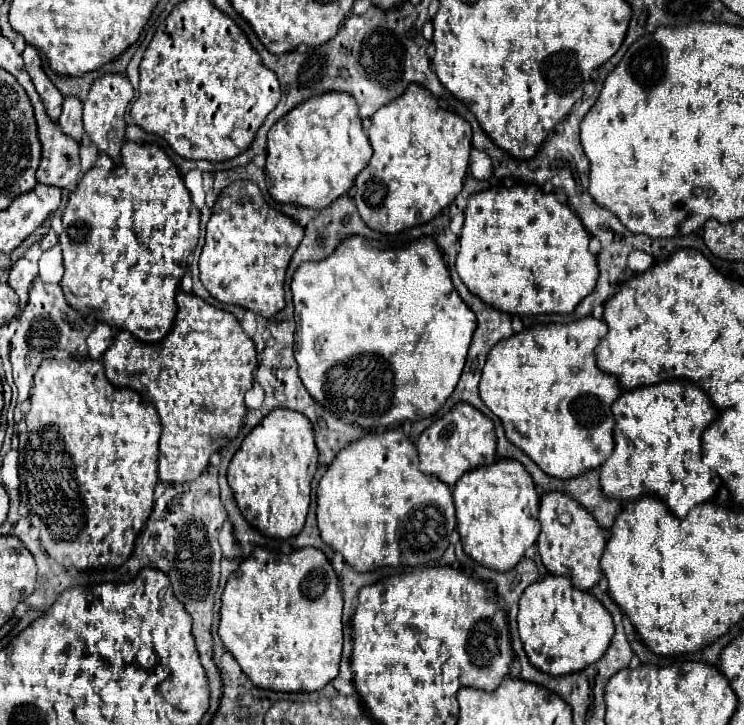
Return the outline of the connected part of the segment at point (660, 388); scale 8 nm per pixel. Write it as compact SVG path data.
M670 379L624 391L614 401L612 413L616 419L614 451L600 465L600 485L606 489L608 497L632 501L642 495L656 495L668 505L668 509L672 509L672 513L676 513L676 517L684 517L692 507L716 496L720 487L725 485L716 471L702 465L702 433L714 421L716 407L704 389L692 381Z

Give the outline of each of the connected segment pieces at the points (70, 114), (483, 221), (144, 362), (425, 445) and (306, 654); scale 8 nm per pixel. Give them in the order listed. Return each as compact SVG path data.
M64 97L62 103L62 115L58 119L62 131L70 135L72 139L80 141L84 135L84 125L82 125L82 101L76 97Z
M535 184L524 187L494 185L468 197L464 215L466 221L460 233L456 269L464 285L494 309L504 309L510 315L572 313L574 307L596 287L598 261L588 249L590 233L584 229L580 217L566 203L560 203L554 193L544 193Z
M180 291L176 295L178 313L172 331L158 343L142 343L128 331L118 331L112 345L106 349L102 363L108 381L118 387L128 387L146 397L158 411L162 423L158 473L164 483L194 481L206 467L214 451L226 447L240 431L246 415L244 393L252 387L254 369L258 365L256 347L252 339L242 331L240 321L222 309L208 305L194 293Z
M460 401L420 435L420 439L416 441L416 449L420 455L422 473L436 475L446 485L454 485L468 469L484 467L496 461L494 423L478 409L472 409L472 405Z
M254 547L238 569L228 577L222 593L218 635L254 685L276 691L318 691L338 675L342 655L342 591L328 557L316 547L292 553Z

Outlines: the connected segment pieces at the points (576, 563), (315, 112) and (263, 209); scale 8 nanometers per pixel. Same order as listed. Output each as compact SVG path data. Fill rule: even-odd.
M550 491L542 495L540 501L540 523L542 523L542 531L538 537L538 551L542 557L542 563L546 565L546 569L554 575L564 575L570 577L574 585L578 585L578 589L588 591L592 585L596 585L602 577L600 571L600 555L606 547L606 539L602 535L600 525L596 525L596 519L578 503L574 501L568 493L560 493L560 491ZM568 513L570 515L570 523L564 525L560 521L560 515Z
M328 91L324 95L310 97L308 101L300 103L296 109L286 113L272 129L268 131L268 159L266 159L266 183L270 197L278 203L294 203L312 209L324 209L334 199L344 195L352 185L356 175L368 165L372 157L370 141L364 133L362 119L358 115L358 103L350 93Z
M234 181L224 189L224 195L230 195L232 201L226 209L222 209L220 199L214 205L200 255L200 281L220 303L240 305L270 319L284 309L286 267L304 237L304 229L270 207L252 181Z

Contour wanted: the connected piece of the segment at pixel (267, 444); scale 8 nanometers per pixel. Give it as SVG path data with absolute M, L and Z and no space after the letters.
M274 409L256 425L234 453L228 467L228 483L244 519L268 537L294 537L302 531L310 483L318 467L318 449L308 417L288 409Z

